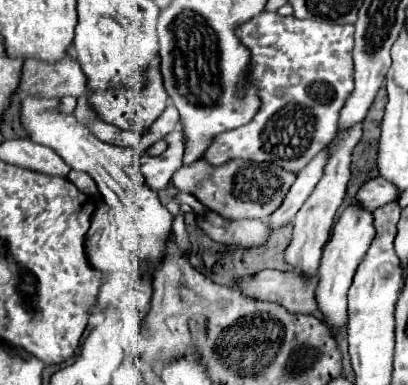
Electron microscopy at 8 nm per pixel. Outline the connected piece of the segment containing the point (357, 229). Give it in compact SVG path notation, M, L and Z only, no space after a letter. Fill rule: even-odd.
M350 204L342 216L338 218L338 222L332 228L332 236L328 240L328 244L324 246L324 254L322 254L322 262L318 268L318 308L324 312L326 322L330 324L332 330L346 326L348 314L346 314L346 292L352 284L352 278L356 274L356 268L360 266L360 262L364 260L368 246L372 244L376 236L374 230L374 216L370 210L360 208L358 204Z

